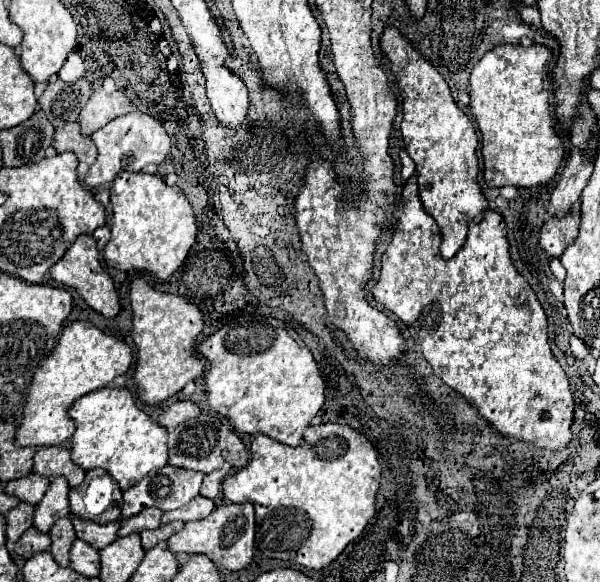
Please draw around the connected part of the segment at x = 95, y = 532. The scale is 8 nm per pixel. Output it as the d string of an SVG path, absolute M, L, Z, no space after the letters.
M72 518L72 524L74 524L76 538L88 542L96 550L102 550L112 540L116 540L116 530L120 526L120 522L96 524L96 522L76 522L76 518Z

